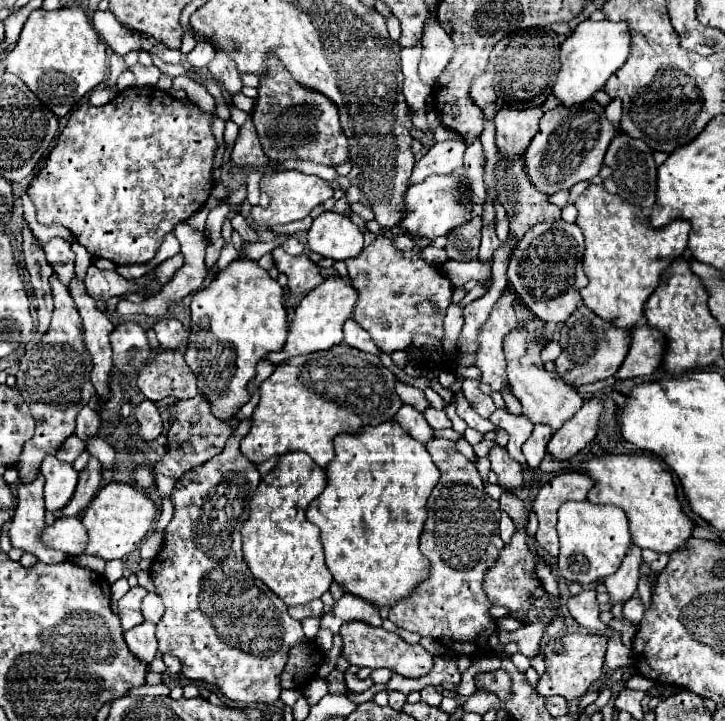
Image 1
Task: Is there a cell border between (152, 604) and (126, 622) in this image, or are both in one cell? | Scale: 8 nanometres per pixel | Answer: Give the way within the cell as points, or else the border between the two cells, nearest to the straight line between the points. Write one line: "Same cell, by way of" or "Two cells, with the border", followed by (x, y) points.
Two cells, with the border (144, 621), (141, 606), (143, 598), (145, 598), (145, 596), (148, 594), (148, 591)

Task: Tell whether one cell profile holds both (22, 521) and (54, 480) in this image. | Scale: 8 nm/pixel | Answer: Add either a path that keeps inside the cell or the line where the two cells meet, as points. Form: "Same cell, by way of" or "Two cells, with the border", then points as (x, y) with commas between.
Two cells, with the border (40, 471), (42, 471), (43, 476), (45, 477), (44, 501), (46, 511)

